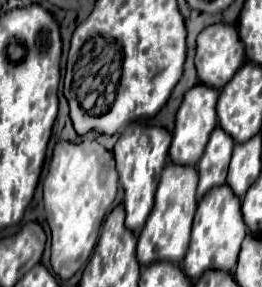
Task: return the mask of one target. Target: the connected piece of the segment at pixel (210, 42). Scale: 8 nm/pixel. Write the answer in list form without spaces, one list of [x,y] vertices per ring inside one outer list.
[[[215,23],[199,33],[195,67],[201,83],[221,89],[243,63],[245,47],[233,25]]]

